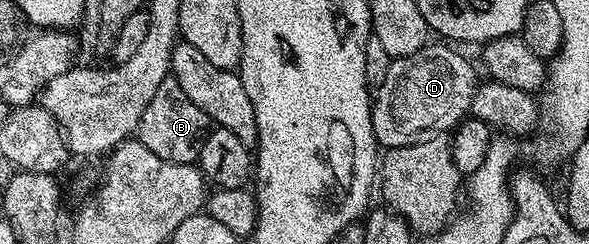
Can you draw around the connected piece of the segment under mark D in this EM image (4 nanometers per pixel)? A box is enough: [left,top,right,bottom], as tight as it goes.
[371,43,477,150]

